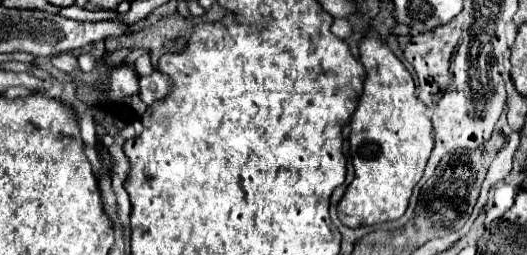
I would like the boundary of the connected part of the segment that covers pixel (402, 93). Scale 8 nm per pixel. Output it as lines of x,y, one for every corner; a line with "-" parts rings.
374,29
366,31
358,49
366,77
356,101
356,111
348,121
352,131
350,155
356,175
338,203
340,221
352,229
400,219
434,147
432,121
426,113
426,105
416,97
412,75
402,61
380,41

